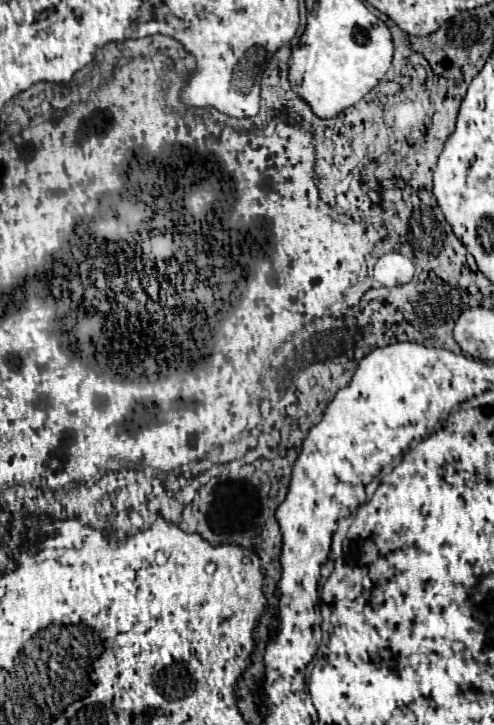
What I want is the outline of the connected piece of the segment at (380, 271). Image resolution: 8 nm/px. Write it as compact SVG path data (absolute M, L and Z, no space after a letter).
M385 254L375 264L375 280L383 286L403 286L415 274L415 264L403 254Z

